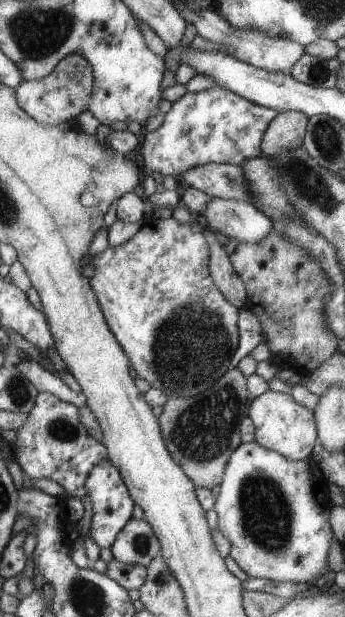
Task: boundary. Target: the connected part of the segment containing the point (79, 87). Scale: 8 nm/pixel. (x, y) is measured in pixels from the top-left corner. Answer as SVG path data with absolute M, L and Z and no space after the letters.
M77 54L65 56L56 68L41 80L23 81L17 88L19 106L37 122L55 126L61 122L70 122L77 118L89 106L89 96L94 88L93 70L85 58Z

